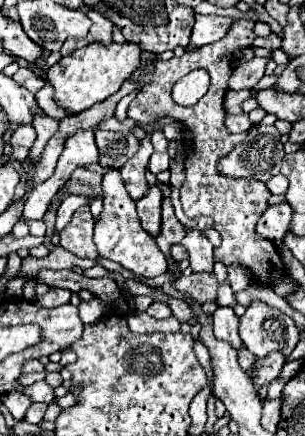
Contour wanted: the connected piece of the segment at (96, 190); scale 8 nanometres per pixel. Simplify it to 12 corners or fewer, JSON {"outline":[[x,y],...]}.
{"outline":[[78,167],[58,195],[102,195],[102,175]]}

